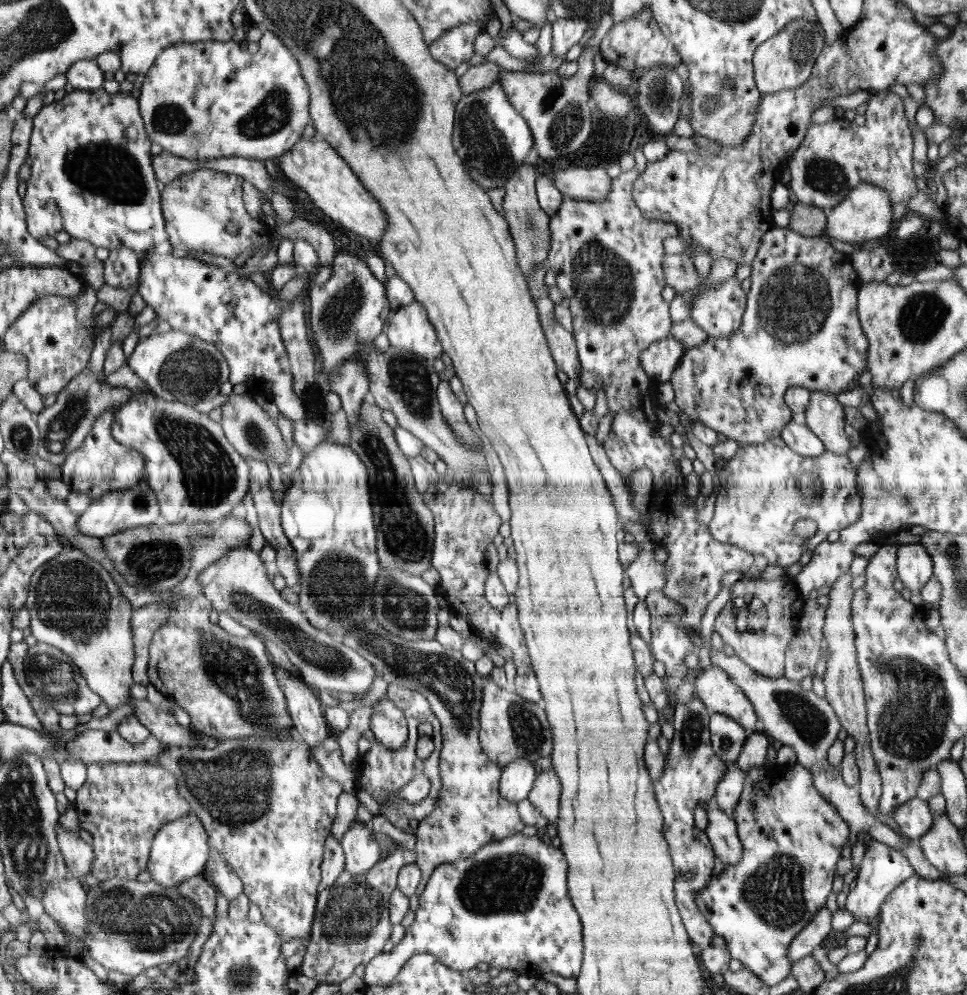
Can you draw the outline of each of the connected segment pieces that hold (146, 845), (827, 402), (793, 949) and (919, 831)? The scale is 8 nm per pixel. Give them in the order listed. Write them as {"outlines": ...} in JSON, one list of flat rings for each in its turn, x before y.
{"outlines":[[[90,763,87,765,87,780,77,790,73,806,78,813,80,826,93,836,92,848,96,857,91,874,99,881,114,878,136,879,147,869,151,846,155,835,164,825,179,819,191,811,189,802,181,795,179,782,168,769,148,763]],[[812,391,805,421,808,428,824,443,826,451,849,456,851,442,845,433,844,408,836,395]],[[826,907,818,909,815,917,796,935,788,945,787,956,792,964,822,945,832,932,832,913]],[[917,796,897,806,893,818,900,826,902,833,910,839,919,839,924,836,933,825,933,816,927,801]]]}

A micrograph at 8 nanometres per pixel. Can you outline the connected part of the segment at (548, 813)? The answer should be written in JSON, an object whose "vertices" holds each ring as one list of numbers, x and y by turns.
{"vertices":[[542,771,533,782,527,799,548,819,555,823,559,817,561,784,555,771]]}

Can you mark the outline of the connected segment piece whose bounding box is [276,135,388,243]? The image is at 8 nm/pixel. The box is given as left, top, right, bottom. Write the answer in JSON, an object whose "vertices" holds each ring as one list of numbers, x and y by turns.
{"vertices":[[319,135,296,142,296,146,276,160,284,180,304,194,312,207,329,216,349,232,371,242,380,242,388,229,388,218,376,198,364,188,359,176,351,170,339,152]]}

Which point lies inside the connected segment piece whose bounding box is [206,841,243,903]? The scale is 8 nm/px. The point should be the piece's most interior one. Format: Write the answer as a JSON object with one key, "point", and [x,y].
{"point":[224,879]}

